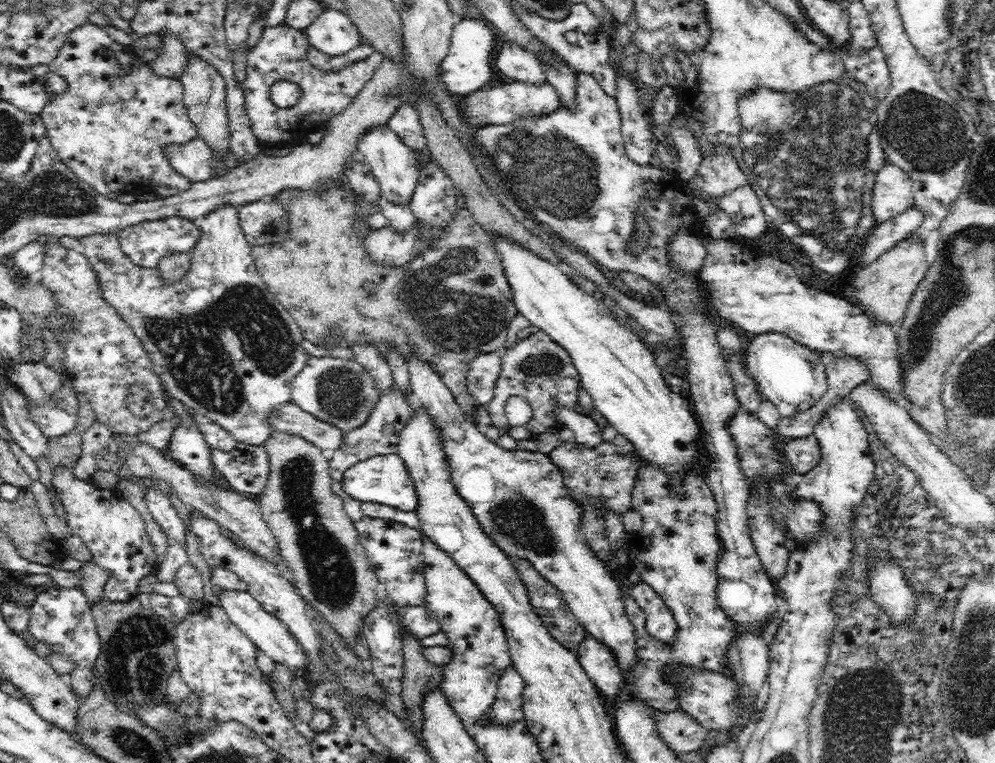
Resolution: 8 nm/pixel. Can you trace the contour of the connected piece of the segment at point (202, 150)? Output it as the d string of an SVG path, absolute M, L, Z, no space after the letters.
M199 136L186 144L168 144L164 148L164 155L172 168L190 182L202 182L214 177L212 147Z

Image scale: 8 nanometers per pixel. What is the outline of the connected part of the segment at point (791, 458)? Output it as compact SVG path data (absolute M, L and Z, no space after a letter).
M814 434L808 437L784 440L786 460L796 473L806 474L812 467L818 465L822 459L818 440Z

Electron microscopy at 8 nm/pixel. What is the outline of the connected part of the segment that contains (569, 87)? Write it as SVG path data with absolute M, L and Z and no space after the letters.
M542 61L541 64L545 66L547 82L556 89L560 97L561 106L572 110L576 106L577 94L577 76L574 71L564 61L558 61L555 65L546 65Z

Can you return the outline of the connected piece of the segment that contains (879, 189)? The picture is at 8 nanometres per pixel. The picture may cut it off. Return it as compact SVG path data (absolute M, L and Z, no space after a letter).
M886 160L875 174L871 192L875 224L886 222L914 205L912 183L908 173Z

